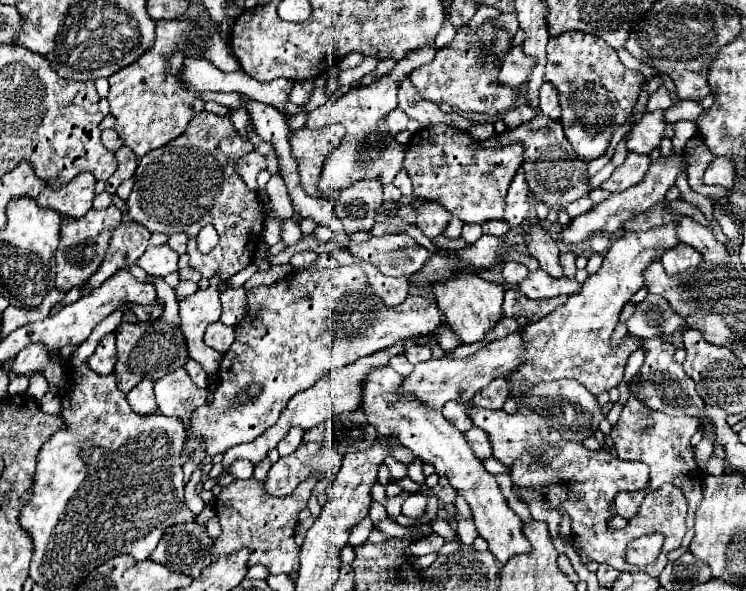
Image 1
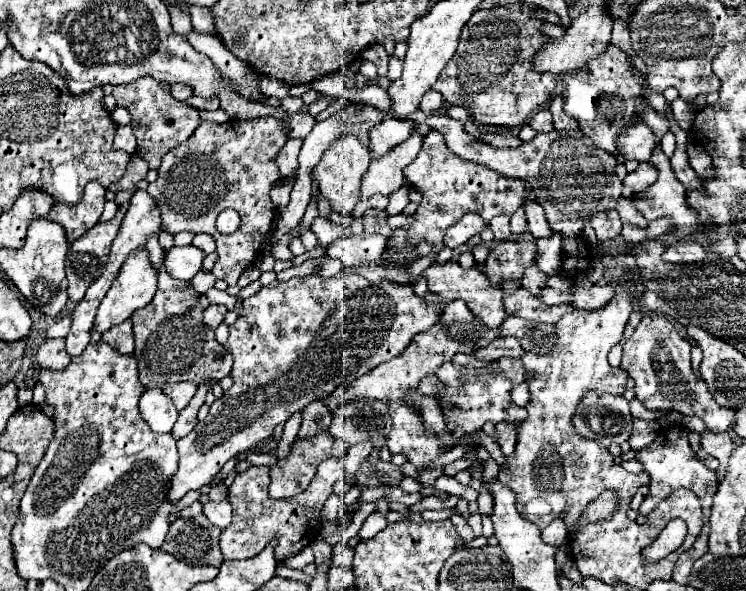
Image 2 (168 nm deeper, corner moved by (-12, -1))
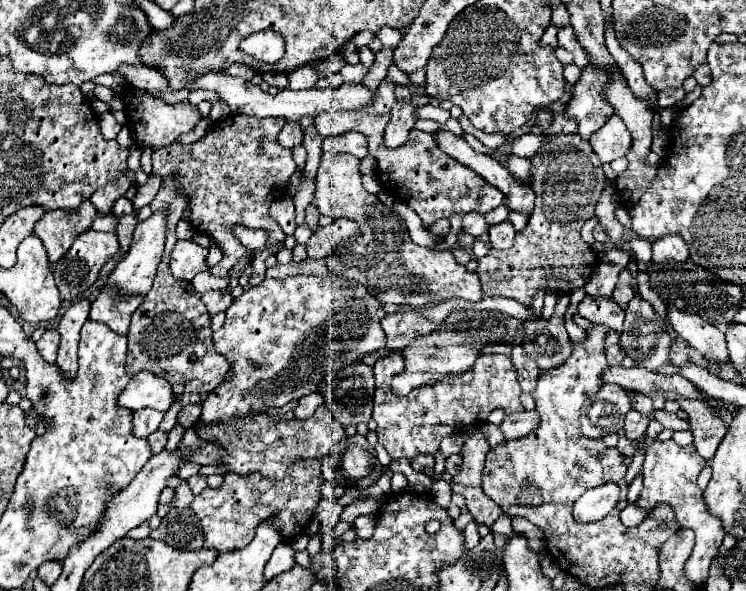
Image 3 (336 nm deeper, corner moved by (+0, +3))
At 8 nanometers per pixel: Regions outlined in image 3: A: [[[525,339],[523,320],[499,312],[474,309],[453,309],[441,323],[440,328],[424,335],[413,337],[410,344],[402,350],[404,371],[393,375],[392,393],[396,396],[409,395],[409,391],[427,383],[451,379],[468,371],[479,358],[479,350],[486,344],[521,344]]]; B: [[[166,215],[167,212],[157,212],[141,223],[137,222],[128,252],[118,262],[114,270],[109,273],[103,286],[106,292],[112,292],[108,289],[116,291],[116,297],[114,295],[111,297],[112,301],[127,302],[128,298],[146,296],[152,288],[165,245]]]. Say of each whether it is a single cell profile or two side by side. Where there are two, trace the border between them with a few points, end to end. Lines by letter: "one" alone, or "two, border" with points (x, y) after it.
A: one
B: one

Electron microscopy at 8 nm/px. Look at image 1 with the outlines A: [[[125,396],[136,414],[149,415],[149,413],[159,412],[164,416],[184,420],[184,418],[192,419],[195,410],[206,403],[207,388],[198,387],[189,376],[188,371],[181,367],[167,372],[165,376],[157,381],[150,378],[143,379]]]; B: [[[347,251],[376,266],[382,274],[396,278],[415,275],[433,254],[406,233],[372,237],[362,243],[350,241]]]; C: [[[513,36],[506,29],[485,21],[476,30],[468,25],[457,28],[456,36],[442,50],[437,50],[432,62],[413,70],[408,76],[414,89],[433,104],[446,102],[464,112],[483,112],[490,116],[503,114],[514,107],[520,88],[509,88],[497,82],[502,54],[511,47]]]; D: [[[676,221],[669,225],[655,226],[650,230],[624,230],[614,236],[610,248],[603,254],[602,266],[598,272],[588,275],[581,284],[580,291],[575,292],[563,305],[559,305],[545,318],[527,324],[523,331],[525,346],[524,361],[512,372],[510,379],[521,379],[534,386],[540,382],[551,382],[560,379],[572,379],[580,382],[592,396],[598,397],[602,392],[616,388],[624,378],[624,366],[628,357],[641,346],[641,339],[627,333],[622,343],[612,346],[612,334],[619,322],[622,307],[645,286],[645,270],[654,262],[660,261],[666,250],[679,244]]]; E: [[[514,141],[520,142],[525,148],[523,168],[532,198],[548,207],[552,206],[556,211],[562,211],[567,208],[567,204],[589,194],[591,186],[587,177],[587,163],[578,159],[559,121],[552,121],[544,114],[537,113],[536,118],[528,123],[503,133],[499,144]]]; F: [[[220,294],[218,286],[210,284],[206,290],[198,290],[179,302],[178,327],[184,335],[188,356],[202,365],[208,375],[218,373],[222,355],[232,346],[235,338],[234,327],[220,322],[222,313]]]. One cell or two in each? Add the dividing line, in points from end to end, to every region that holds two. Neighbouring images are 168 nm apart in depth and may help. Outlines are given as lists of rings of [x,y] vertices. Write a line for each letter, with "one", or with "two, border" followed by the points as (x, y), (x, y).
A: two, border (155, 381), (153, 391), (158, 411)
B: one
C: one
D: one
E: one
F: two, border (219, 322), (215, 321), (212, 323), (204, 331), (202, 339), (210, 347), (223, 354)

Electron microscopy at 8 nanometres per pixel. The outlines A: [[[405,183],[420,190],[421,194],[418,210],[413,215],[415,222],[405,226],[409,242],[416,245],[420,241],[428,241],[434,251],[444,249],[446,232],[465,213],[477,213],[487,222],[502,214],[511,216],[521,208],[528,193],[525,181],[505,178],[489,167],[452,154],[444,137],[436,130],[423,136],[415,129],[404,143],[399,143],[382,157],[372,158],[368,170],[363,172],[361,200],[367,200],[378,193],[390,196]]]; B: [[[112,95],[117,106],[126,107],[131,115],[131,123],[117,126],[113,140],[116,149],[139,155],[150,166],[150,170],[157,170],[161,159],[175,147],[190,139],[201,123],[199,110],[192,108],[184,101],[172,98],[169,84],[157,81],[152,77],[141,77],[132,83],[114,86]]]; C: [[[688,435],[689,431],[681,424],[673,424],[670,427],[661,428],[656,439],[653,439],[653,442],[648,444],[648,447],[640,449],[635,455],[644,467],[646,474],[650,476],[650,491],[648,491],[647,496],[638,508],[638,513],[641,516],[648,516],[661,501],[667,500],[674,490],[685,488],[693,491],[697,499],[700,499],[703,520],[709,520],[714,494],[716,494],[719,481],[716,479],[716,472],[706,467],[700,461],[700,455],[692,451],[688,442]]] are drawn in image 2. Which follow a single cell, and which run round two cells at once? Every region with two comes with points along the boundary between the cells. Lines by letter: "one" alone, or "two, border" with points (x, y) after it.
A: two, border (423, 136), (418, 154), (402, 170), (406, 182)
B: two, border (130, 124), (136, 139), (135, 153)
C: one

